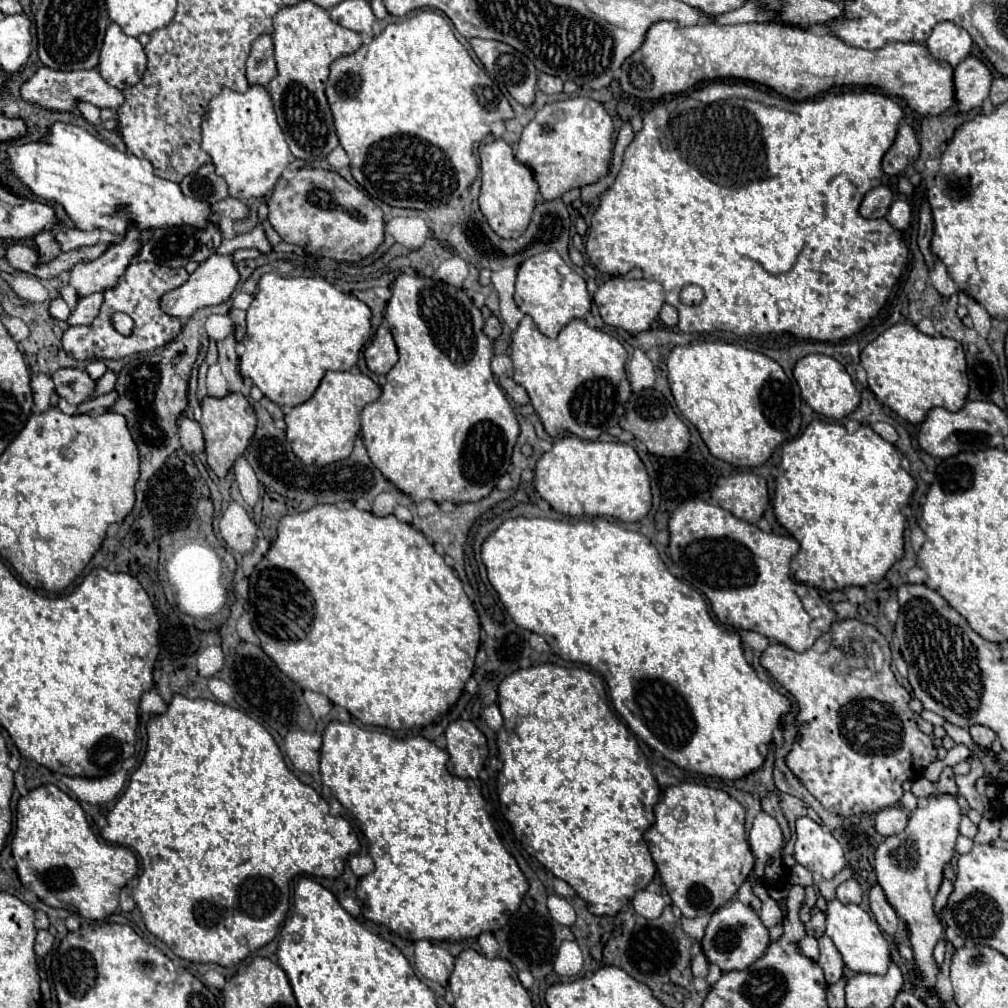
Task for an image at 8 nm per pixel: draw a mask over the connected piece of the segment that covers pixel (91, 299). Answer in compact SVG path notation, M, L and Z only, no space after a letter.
M93 293L83 299L79 299L77 307L71 311L71 317L67 319L69 325L90 325L91 321L99 315L99 307L103 305L103 293Z

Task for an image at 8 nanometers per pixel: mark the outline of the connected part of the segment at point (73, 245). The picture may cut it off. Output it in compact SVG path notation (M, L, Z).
M61 229L55 233L57 243L61 245L61 251L71 251L83 245L97 245L99 243L99 229L95 231L81 231L81 229Z

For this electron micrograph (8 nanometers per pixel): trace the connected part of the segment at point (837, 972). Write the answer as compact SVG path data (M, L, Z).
M825 933L819 937L819 949L821 949L821 957L817 963L825 973L825 981L837 983L843 977L844 963L841 961L841 955L835 949L833 941Z

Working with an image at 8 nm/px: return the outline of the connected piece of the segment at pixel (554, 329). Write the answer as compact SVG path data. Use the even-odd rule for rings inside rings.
M555 251L533 255L521 263L517 269L515 303L525 315L533 317L539 331L551 339L555 339L567 323L573 319L585 319L591 311L591 295L585 287L585 279L577 275Z

